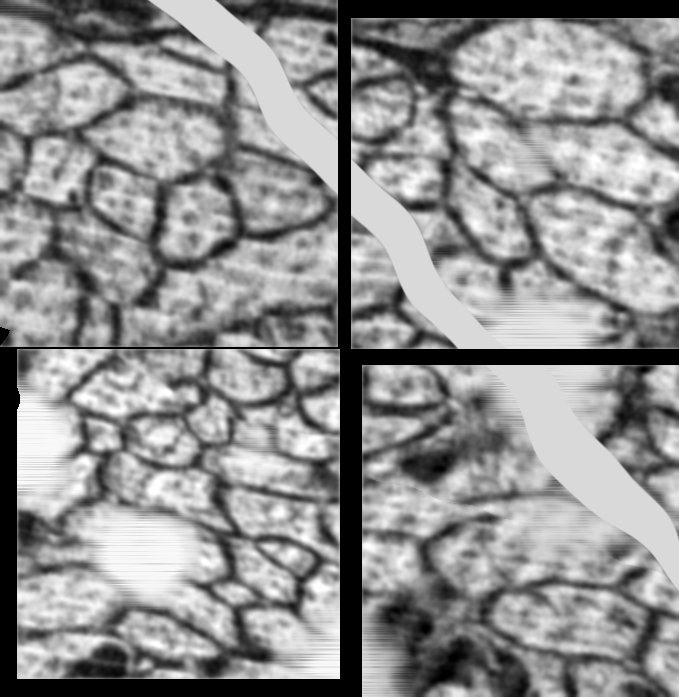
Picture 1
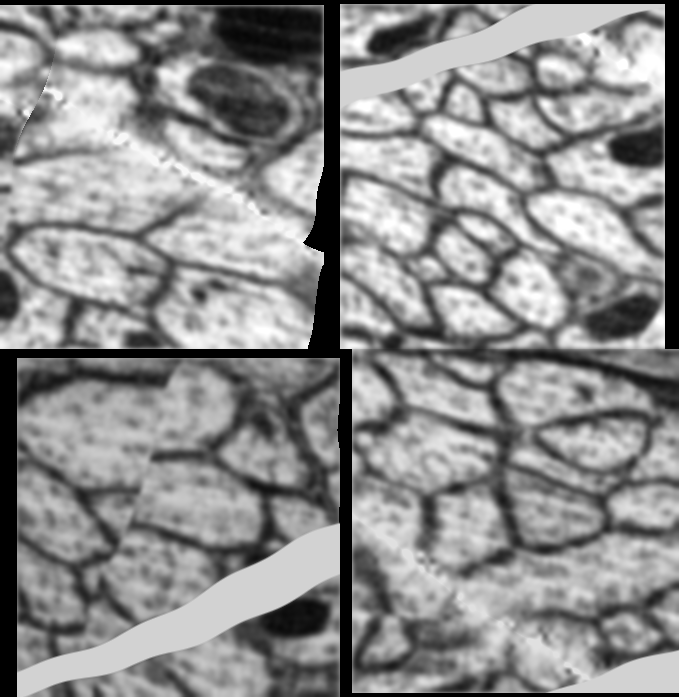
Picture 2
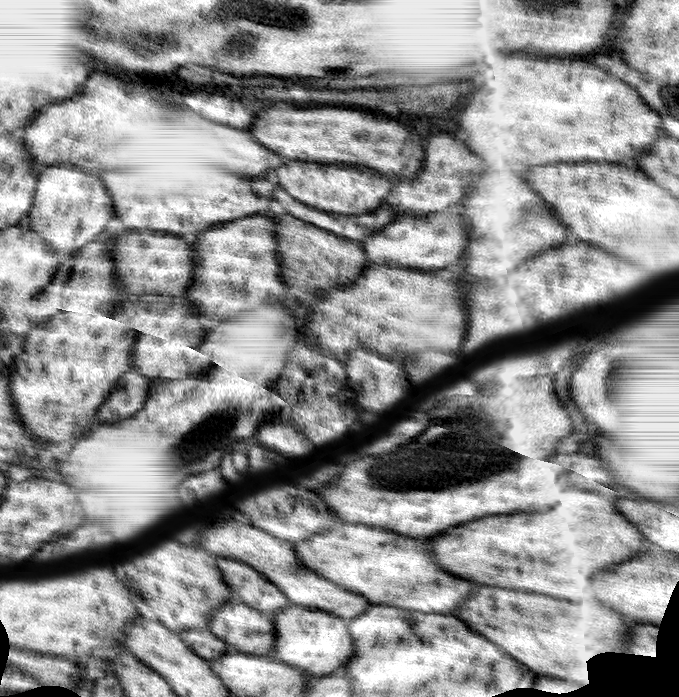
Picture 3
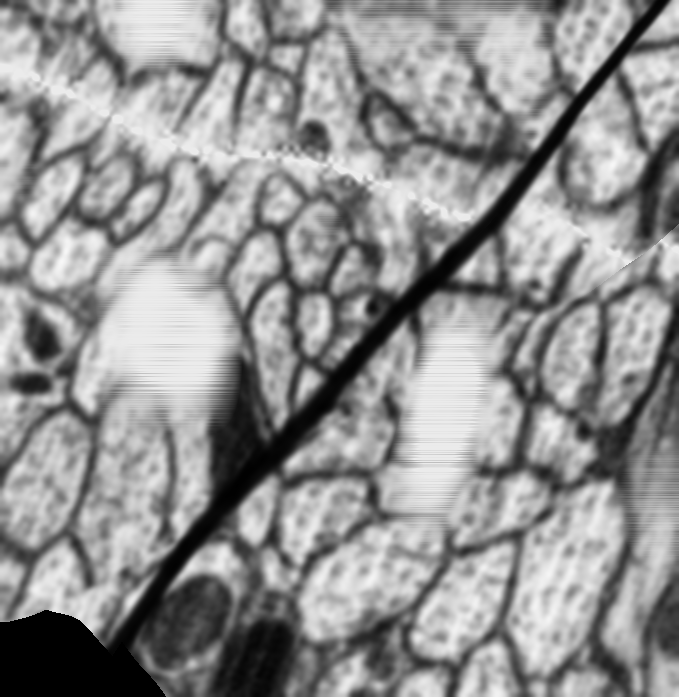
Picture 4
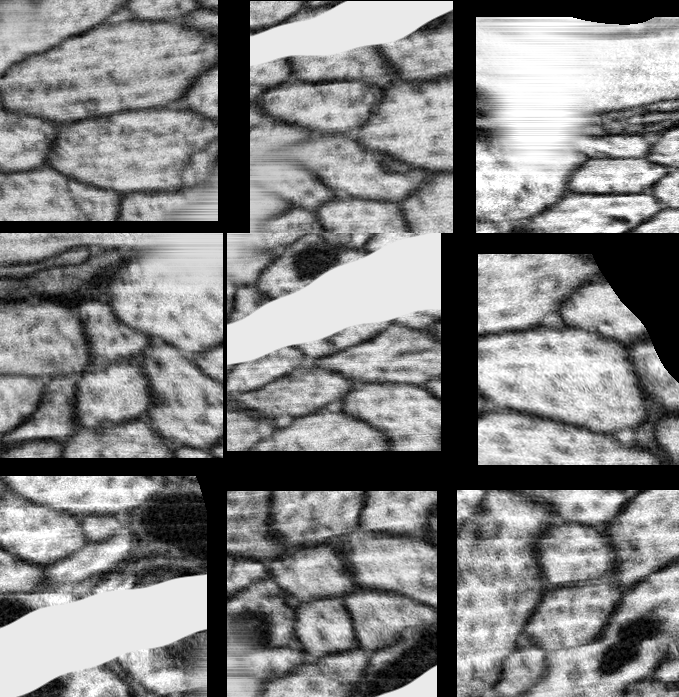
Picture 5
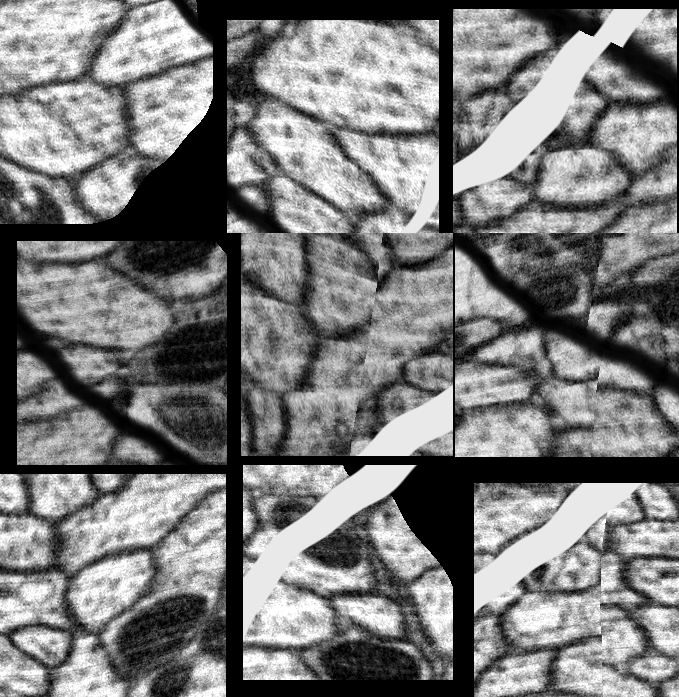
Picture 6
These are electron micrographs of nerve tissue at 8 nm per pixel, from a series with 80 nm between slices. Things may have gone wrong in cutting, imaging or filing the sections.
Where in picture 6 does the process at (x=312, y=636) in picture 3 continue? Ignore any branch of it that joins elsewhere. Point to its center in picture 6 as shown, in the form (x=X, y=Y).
(x=86, y=684)

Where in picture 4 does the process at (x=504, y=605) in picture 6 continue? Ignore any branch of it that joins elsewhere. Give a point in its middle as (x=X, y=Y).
(x=286, y=58)

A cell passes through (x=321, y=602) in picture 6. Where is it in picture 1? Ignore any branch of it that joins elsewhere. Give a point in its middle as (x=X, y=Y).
(x=621, y=165)

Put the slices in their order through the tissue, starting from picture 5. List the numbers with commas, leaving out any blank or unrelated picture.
5, 3, 4, 2, 1, 6

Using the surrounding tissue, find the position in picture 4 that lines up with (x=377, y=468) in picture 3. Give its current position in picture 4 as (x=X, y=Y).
(x=239, y=376)

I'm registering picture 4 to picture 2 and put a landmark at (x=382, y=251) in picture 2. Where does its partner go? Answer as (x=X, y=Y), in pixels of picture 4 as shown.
(x=116, y=91)

